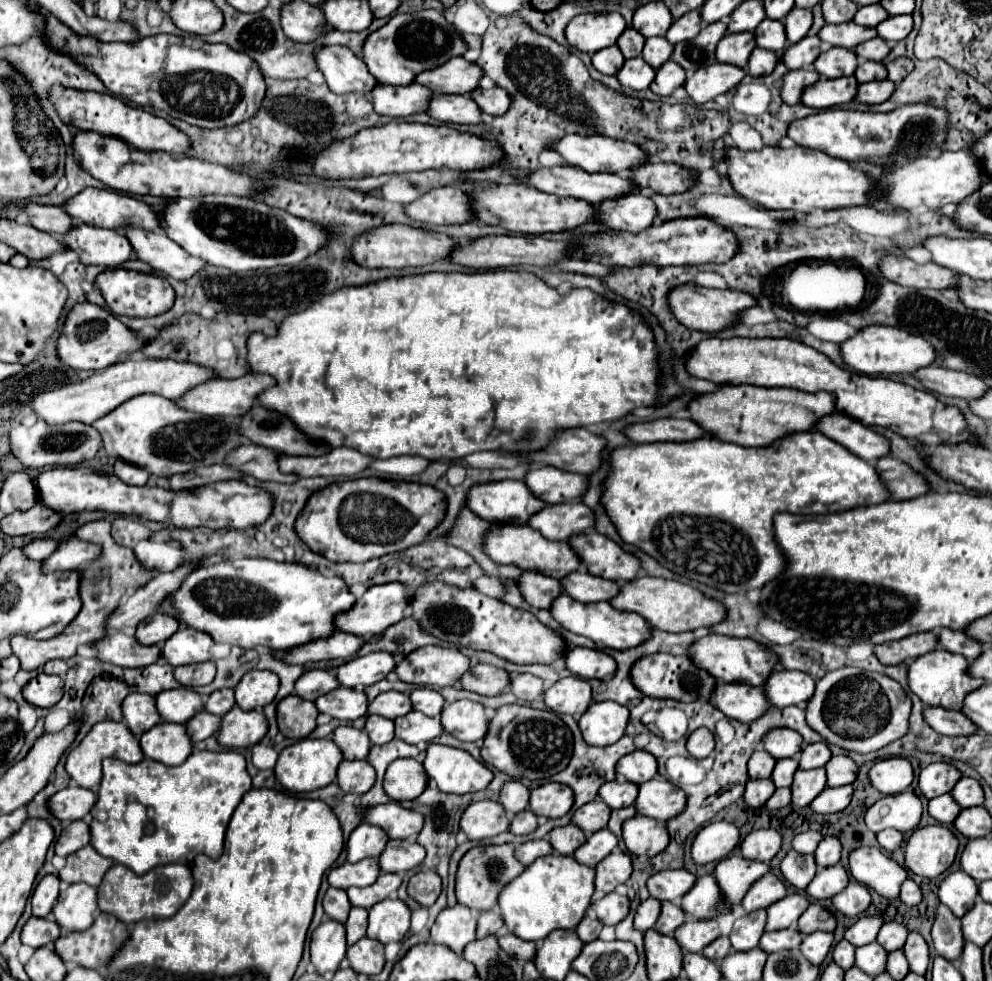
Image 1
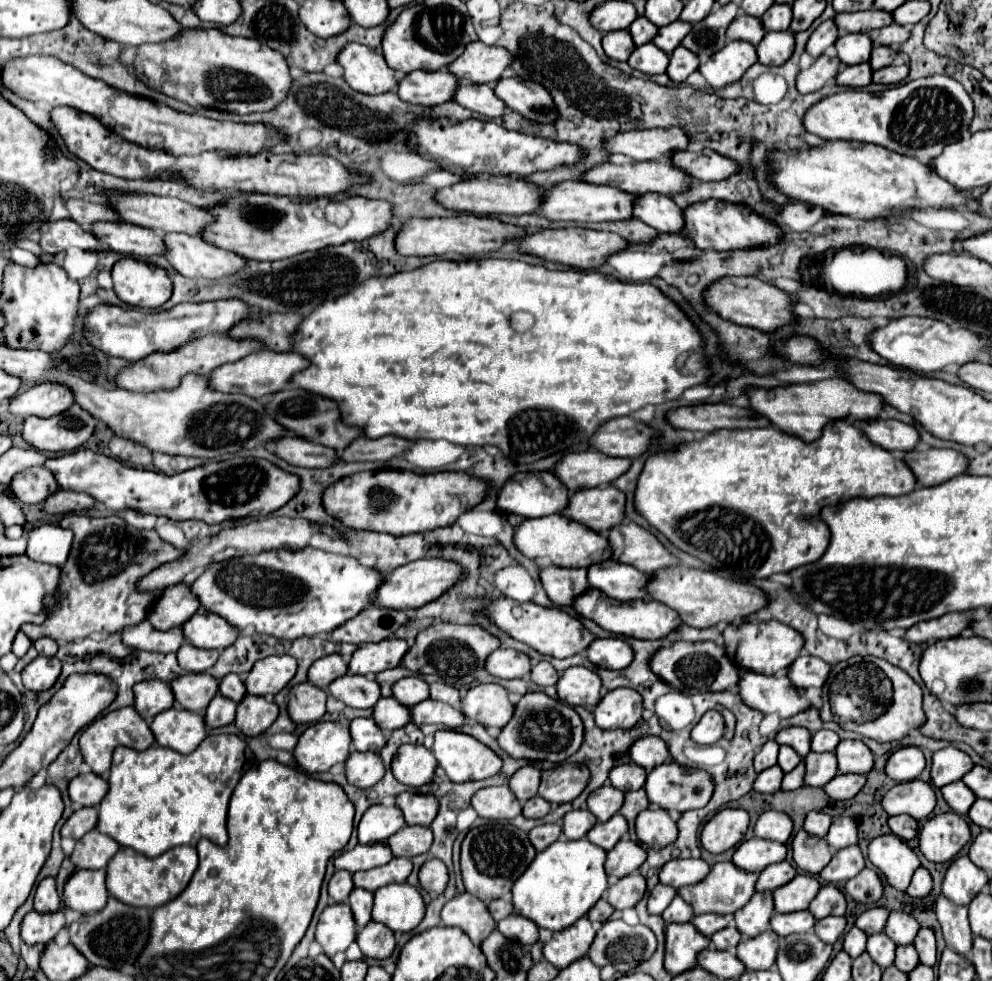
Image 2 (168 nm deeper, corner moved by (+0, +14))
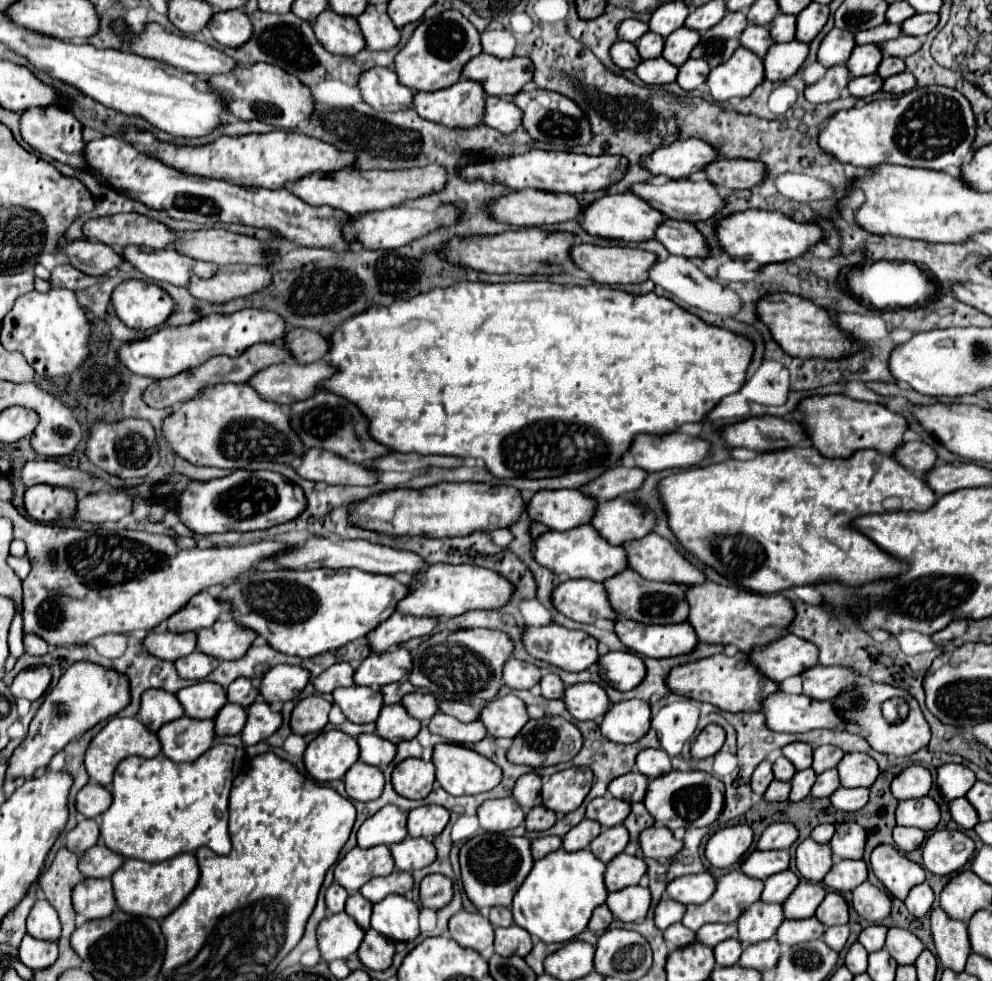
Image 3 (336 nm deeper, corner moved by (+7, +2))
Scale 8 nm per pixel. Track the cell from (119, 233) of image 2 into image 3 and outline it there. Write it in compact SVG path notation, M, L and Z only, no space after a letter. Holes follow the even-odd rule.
M129 246L129 248L121 248L119 252L125 262L133 264L147 278L153 278L157 282L163 280L173 286L187 286L189 270L193 270L201 278L209 278L217 270L215 264L191 260L183 254L173 252L173 248L151 250L151 248L141 248L141 246Z

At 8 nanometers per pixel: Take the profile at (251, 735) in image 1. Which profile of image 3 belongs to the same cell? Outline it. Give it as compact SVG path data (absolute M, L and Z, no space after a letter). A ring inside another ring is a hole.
M255 700L247 708L247 722L241 730L241 740L245 746L253 746L267 740L281 726L281 714L273 712L265 700Z

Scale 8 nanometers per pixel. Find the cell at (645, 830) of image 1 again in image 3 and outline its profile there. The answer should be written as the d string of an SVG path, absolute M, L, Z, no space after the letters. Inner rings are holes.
M651 826L647 828L645 832L639 834L639 842L641 842L641 850L643 850L643 856L647 858L673 858L683 842L673 838L671 830L665 828L665 826Z

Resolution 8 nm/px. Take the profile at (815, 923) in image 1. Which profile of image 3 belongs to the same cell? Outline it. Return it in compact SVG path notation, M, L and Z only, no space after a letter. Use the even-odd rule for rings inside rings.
M829 892L825 896L825 900L819 904L815 918L821 920L821 924L829 926L837 926L837 924L847 924L849 920L849 906L845 902L845 898L837 892Z

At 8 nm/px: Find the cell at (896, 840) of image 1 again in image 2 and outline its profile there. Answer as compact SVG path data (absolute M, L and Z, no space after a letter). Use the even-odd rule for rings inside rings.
M900 814L900 816L890 816L888 820L892 832L896 836L900 836L902 840L912 840L916 834L918 834L918 822L908 816L908 814Z

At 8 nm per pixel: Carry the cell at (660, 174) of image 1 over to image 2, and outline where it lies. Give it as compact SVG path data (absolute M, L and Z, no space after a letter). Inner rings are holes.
M704 148L700 152L692 152L692 150L684 150L672 156L674 166L682 168L684 172L688 172L692 178L698 180L726 180L728 176L736 174L740 170L740 164L734 162L732 158L726 158L710 148Z

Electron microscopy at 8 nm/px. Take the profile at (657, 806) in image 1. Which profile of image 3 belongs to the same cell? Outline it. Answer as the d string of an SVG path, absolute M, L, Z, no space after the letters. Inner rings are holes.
M671 770L669 774L663 774L659 778L653 778L647 786L647 794L643 804L647 806L649 814L655 818L657 824L667 826L671 830L675 828L703 828L717 820L717 814L723 808L723 782L713 778L707 772L677 772Z

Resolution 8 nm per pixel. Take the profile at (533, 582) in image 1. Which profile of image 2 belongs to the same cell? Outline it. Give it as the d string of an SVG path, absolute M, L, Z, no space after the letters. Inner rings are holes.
M542 568L540 578L548 598L558 606L572 606L578 596L590 590L586 568Z

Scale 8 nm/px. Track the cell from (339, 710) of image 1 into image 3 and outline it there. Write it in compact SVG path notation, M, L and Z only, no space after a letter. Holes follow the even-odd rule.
M361 686L337 688L333 690L333 700L347 716L347 720L355 724L375 722L383 708L383 696L375 688L361 688Z

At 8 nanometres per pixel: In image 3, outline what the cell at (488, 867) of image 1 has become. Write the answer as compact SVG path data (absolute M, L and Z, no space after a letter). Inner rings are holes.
M485 832L485 834L473 836L461 846L459 864L461 864L461 880L463 880L465 894L477 908L483 908L483 906L509 908L515 892L519 890L519 886L523 884L523 880L533 868L533 858L531 858L527 838Z

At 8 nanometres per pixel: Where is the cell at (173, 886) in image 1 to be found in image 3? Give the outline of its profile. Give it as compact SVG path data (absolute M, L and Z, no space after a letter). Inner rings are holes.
M181 854L161 864L147 864L147 862L129 858L111 876L117 906L137 916L153 916L155 920L161 920L169 912L173 912L185 900L185 896L195 888L197 880L199 880L199 866L195 860L195 854Z

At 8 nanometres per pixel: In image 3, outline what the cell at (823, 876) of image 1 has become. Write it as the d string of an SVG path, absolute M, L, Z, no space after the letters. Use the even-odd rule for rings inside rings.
M841 860L827 872L823 886L833 892L851 892L867 880L867 866L863 860Z

